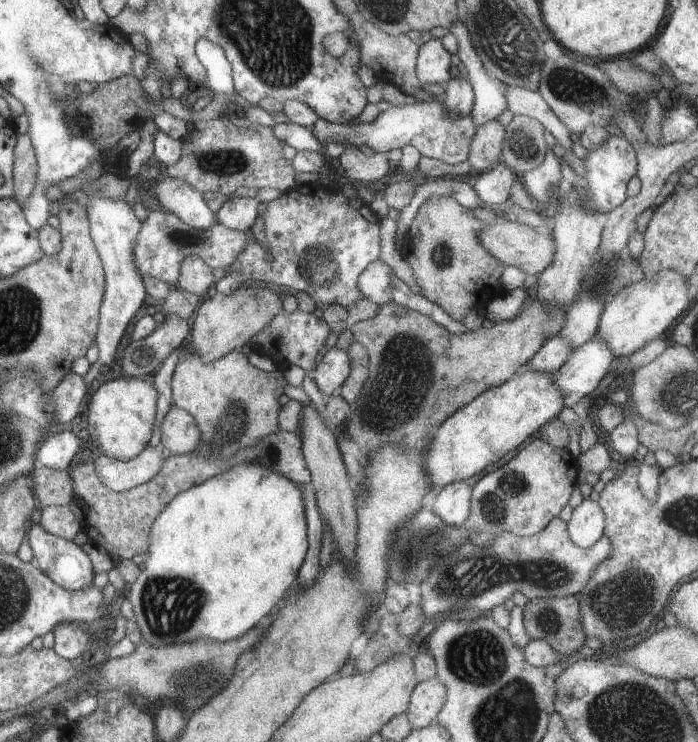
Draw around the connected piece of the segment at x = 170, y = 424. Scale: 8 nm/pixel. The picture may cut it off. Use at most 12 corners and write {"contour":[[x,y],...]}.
{"contour":[[172,406],[160,423],[164,450],[192,453],[201,442],[198,422]]}

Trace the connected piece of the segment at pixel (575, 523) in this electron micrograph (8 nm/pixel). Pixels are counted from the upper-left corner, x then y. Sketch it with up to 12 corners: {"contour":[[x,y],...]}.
{"contour":[[584,499],[572,511],[570,538],[582,549],[601,539],[602,507]]}

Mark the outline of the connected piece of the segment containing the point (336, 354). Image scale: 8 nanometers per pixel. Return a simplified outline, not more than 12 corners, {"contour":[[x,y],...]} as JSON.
{"contour":[[332,347],[311,373],[324,394],[340,394],[352,363]]}

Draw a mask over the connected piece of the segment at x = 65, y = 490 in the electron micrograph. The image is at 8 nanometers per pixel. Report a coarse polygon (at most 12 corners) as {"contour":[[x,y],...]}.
{"contour":[[35,469],[35,493],[43,507],[76,500],[69,470]]}

